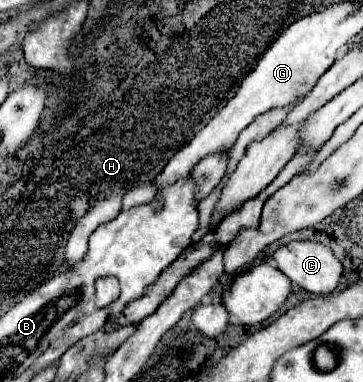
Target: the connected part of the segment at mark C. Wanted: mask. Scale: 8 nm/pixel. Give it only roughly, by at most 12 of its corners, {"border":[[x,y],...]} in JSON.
{"border":[[290,241],[272,253],[300,289],[332,293],[342,263],[318,241]]}

